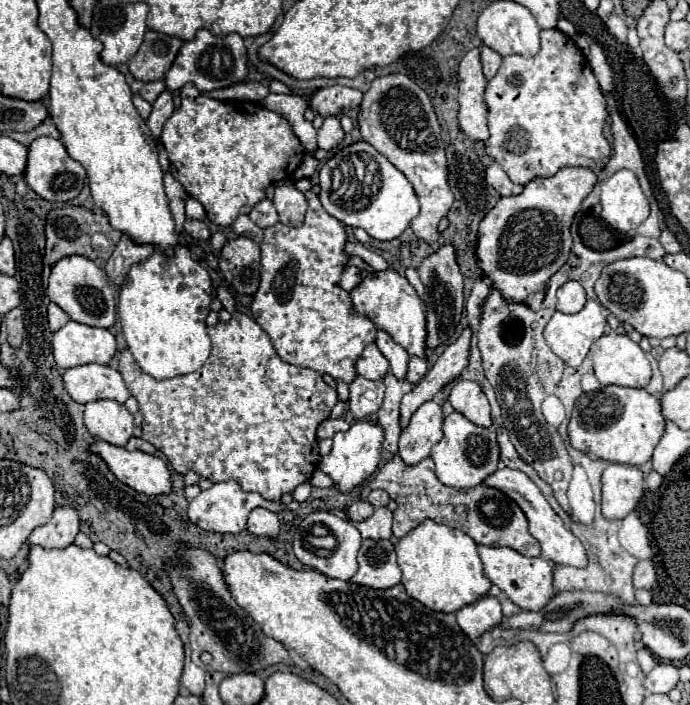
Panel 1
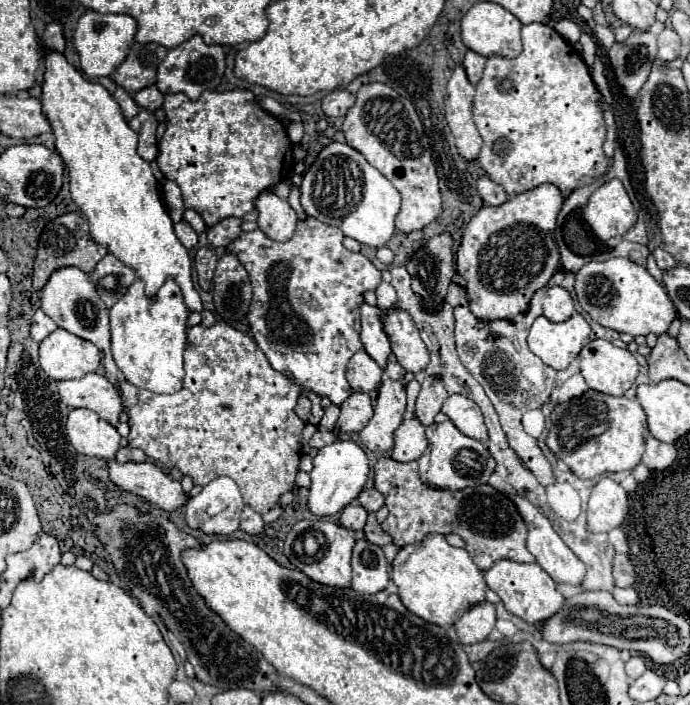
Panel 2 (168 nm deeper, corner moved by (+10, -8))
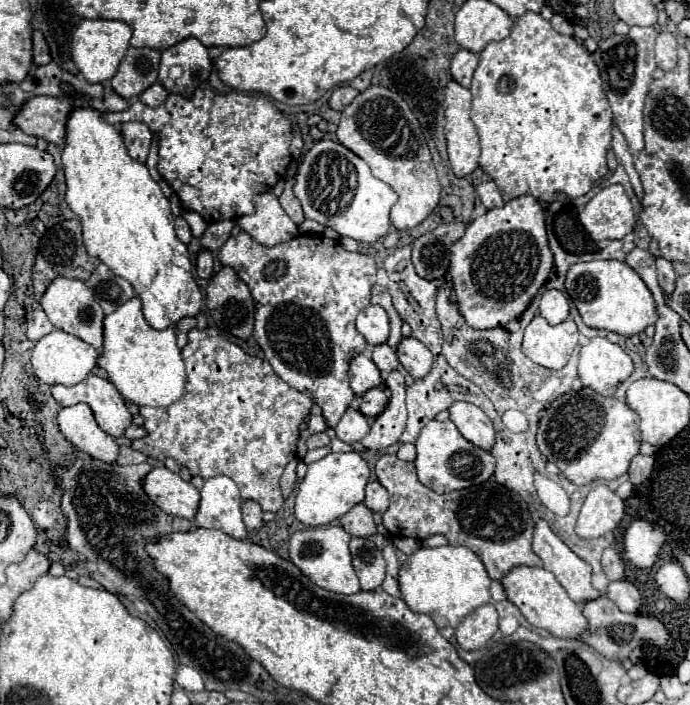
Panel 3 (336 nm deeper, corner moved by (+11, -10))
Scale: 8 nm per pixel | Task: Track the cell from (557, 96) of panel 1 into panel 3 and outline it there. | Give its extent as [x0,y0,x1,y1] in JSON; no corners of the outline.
[471,13,611,203]

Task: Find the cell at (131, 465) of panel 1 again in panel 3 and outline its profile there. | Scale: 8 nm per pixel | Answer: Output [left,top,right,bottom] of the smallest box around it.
[141,467,199,519]

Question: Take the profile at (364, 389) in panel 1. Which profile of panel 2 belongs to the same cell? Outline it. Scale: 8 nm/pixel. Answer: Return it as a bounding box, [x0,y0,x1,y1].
[338,393,372,433]

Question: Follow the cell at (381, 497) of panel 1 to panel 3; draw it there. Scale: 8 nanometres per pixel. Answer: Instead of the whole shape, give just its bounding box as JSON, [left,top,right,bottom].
[363,481,389,513]

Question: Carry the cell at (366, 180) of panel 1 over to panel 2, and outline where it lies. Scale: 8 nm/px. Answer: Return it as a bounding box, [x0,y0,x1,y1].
[302,143,400,247]

